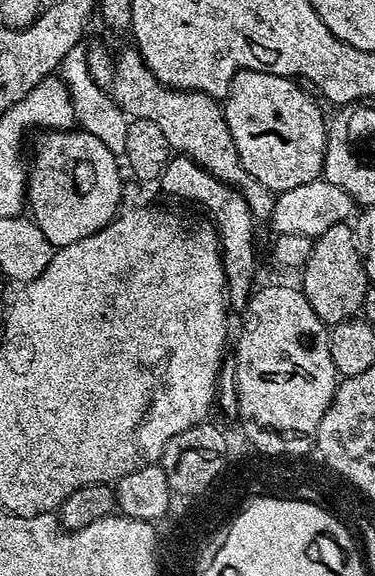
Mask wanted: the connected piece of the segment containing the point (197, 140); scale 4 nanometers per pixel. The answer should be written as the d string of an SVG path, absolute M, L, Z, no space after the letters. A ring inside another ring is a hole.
M128 46L116 58L107 48L92 47L87 53L89 74L97 86L111 96L117 107L122 108L128 117L136 120L157 122L165 133L165 142L169 142L172 153L187 156L197 162L213 178L237 188L247 199L251 215L256 221L263 222L274 210L276 193L270 192L261 182L257 182L241 166L233 134L229 134L227 119L223 117L223 104L214 96L203 92L183 92L180 88L168 88L152 74L149 66L134 47Z

